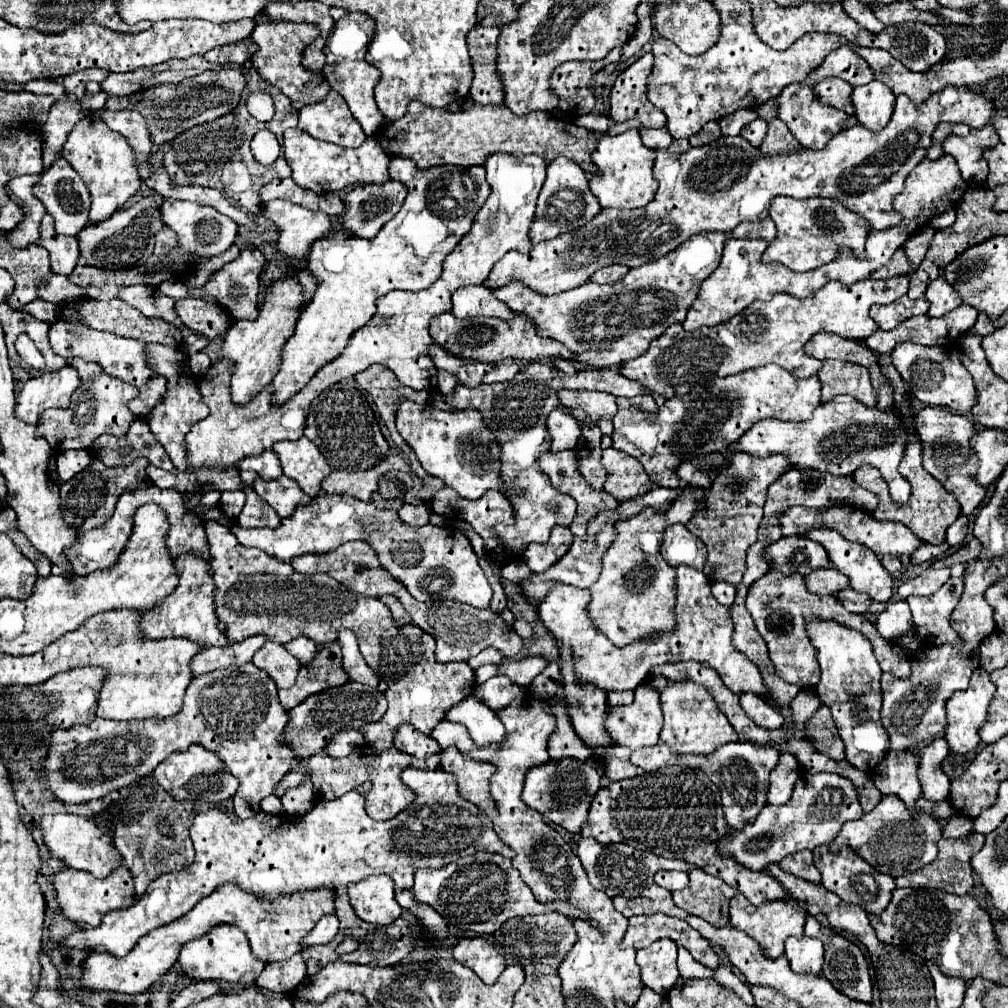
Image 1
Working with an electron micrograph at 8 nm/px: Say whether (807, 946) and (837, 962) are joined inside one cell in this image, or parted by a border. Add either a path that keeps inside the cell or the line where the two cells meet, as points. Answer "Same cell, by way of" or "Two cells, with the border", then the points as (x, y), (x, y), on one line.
Two cells, with the border (804, 936), (814, 937), (823, 942), (824, 963), (822, 968), (822, 976)

